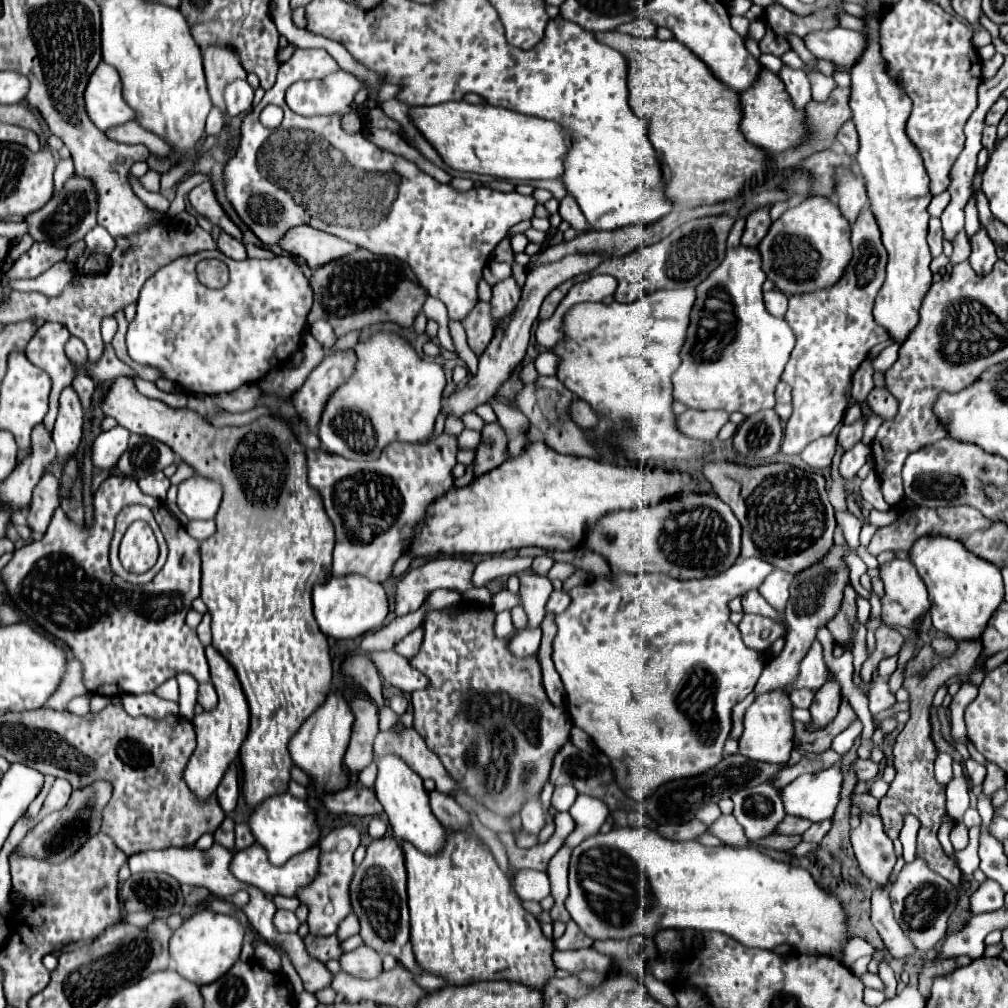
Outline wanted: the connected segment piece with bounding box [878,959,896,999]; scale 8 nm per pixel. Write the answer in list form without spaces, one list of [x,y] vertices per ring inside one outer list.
[[[886,959],[880,961],[880,973],[878,973],[878,975],[880,975],[880,979],[886,983],[886,991],[884,991],[886,999],[894,997],[894,993],[896,993],[896,977],[894,977],[894,971],[892,971],[892,967],[888,965]]]

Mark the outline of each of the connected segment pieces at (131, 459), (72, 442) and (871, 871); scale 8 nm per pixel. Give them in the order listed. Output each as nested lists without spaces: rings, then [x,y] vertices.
[[[130,435],[128,449],[120,457],[116,469],[124,477],[142,479],[142,477],[148,477],[150,473],[162,471],[174,461],[176,461],[176,455],[168,445],[150,437]]]
[[[68,387],[60,395],[60,411],[52,431],[52,441],[56,445],[58,459],[66,461],[76,453],[82,439],[82,423],[84,423],[84,413],[80,407],[80,399],[74,393],[74,389]]]
[[[862,811],[860,825],[852,829],[850,841],[862,873],[870,877],[872,883],[886,887],[888,875],[896,863],[896,855],[878,813]]]

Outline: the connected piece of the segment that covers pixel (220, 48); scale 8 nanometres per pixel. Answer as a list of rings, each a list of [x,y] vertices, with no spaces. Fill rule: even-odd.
[[[208,45],[202,51],[204,55],[204,71],[208,81],[208,93],[212,103],[224,111],[222,87],[230,83],[230,79],[246,79],[246,71],[240,63],[240,55],[228,45]]]

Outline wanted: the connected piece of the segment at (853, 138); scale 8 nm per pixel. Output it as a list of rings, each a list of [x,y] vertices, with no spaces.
[[[846,121],[842,125],[842,129],[838,131],[836,139],[844,145],[844,149],[846,149],[848,155],[854,155],[858,151],[858,135],[856,135],[856,127],[854,127],[852,121]]]

